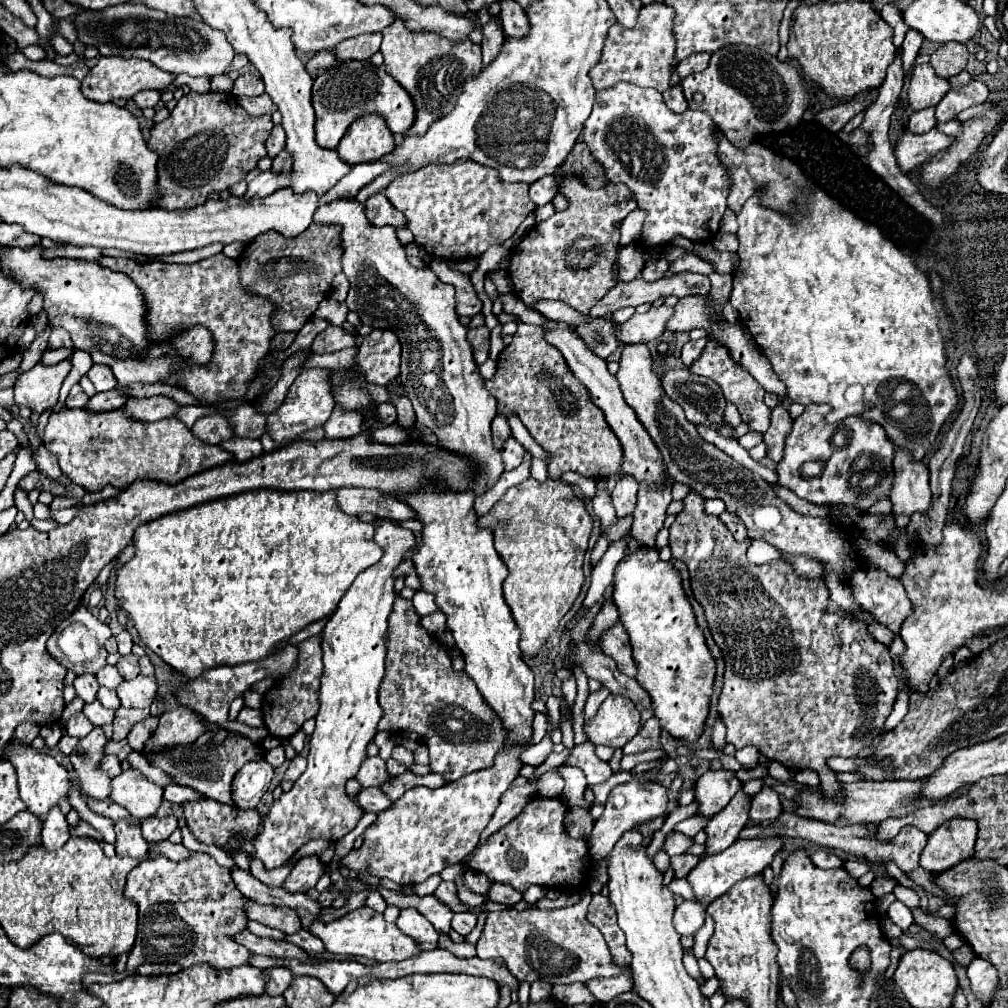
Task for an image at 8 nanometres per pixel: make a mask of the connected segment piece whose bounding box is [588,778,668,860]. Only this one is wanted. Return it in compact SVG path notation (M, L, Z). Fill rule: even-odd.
M630 778L628 782L614 786L612 792L608 794L604 814L600 816L600 820L596 820L594 830L590 834L590 840L588 840L590 856L594 860L606 858L610 854L610 848L614 848L614 844L622 838L622 832L634 828L640 822L662 816L666 812L666 806L668 806L668 794L666 794L666 788L658 782L644 780L644 778Z

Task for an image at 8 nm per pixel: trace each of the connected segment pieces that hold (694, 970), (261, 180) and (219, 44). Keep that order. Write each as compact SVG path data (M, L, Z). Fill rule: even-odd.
M684 950L684 956L682 956L682 962L684 962L684 968L686 968L686 972L692 976L692 978L696 978L700 984L704 984L704 980L700 978L700 970L698 970L698 962L696 962L696 958L694 958L694 954L690 952L690 950Z
M272 170L260 172L260 174L248 184L246 196L248 196L248 198L264 198L264 196L270 196L270 194L276 192L276 190L290 186L290 180L292 180L292 174L274 174Z
M128 2L102 10L82 10L70 16L70 20L76 26L78 40L86 46L98 48L100 56L142 58L170 74L184 72L190 76L216 76L226 72L234 58L234 50L226 42L226 36L214 28L208 28L202 20L170 16L144 4Z

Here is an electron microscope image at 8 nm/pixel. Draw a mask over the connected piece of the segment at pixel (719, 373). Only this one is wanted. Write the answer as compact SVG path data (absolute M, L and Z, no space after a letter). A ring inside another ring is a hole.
M708 342L702 356L692 364L690 370L698 376L712 378L722 388L722 394L724 394L726 402L732 402L738 408L742 422L746 422L752 432L764 434L768 430L768 426L770 426L770 408L764 404L764 394L766 392L746 370L742 370L742 368L738 368L738 364L734 364L734 360L730 358L728 348L724 348L720 344L714 344L714 342Z

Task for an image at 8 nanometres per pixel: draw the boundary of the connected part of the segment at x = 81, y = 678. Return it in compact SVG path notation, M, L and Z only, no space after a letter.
M82 674L77 676L73 686L76 690L76 695L84 700L84 702L96 700L96 694L100 688L94 674Z

